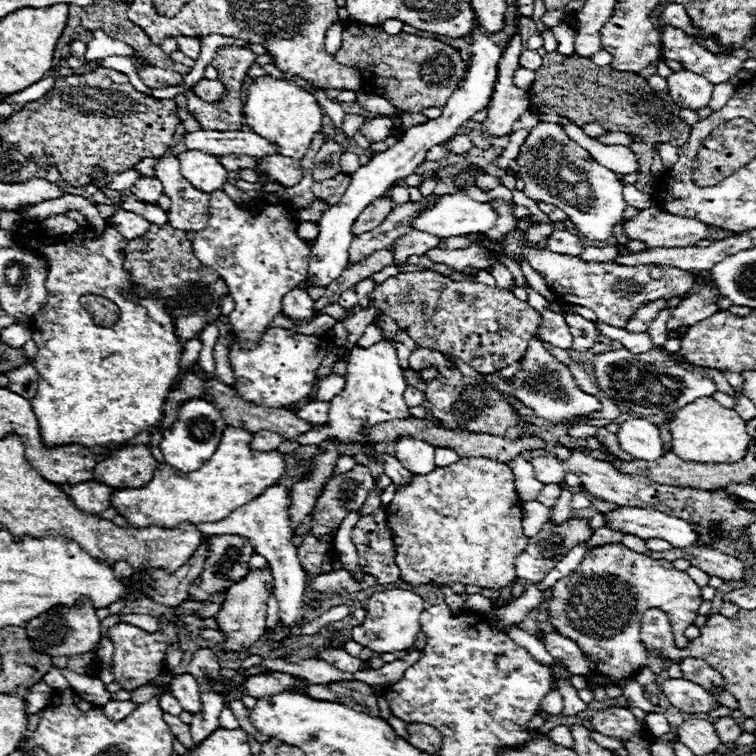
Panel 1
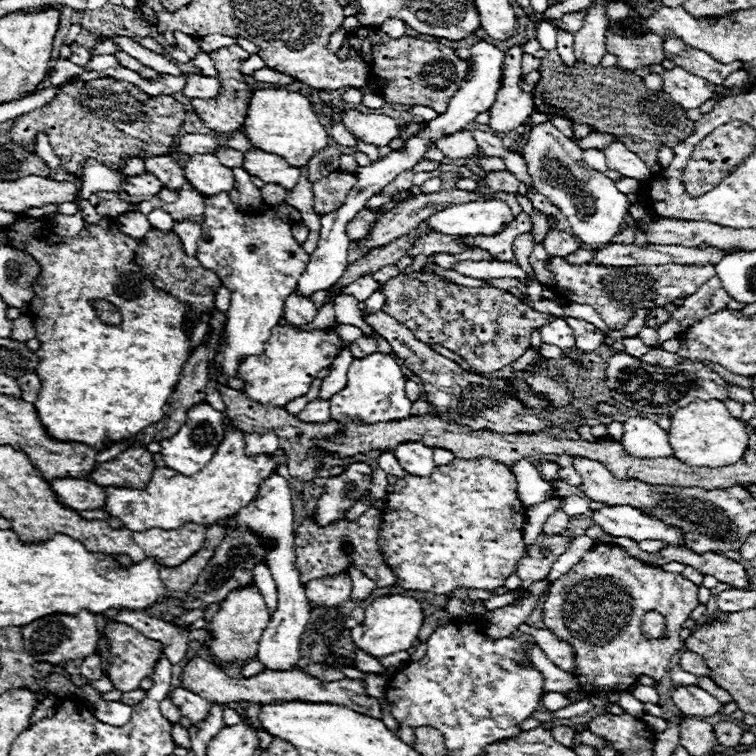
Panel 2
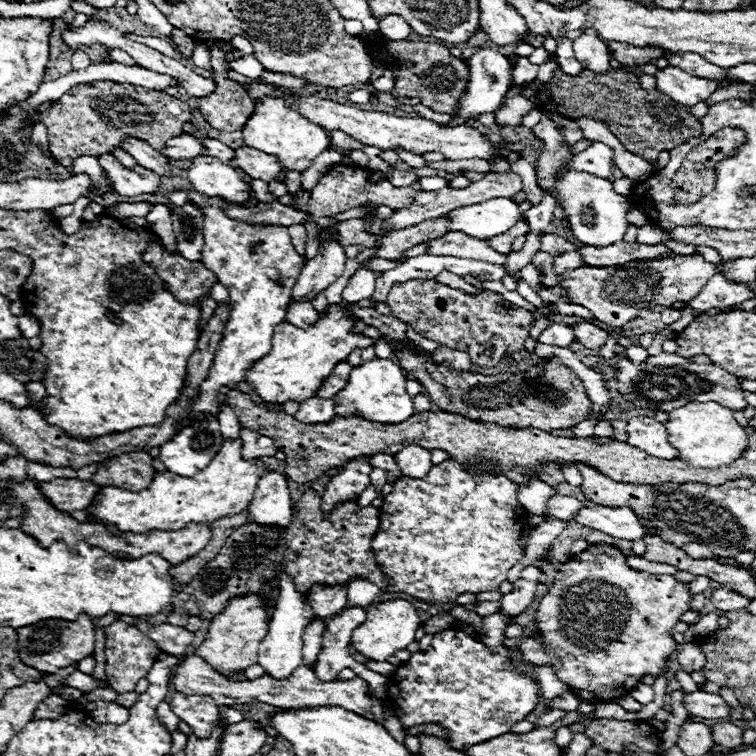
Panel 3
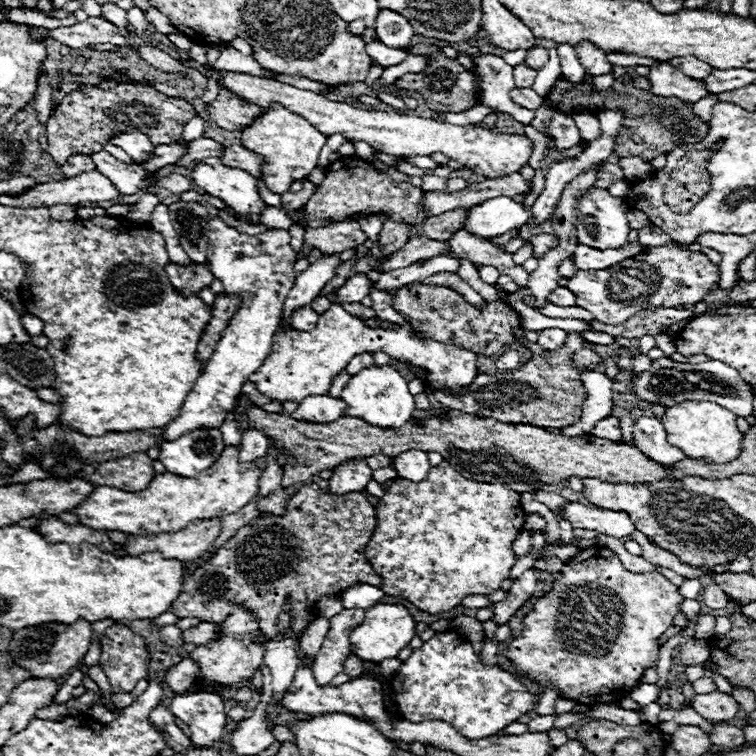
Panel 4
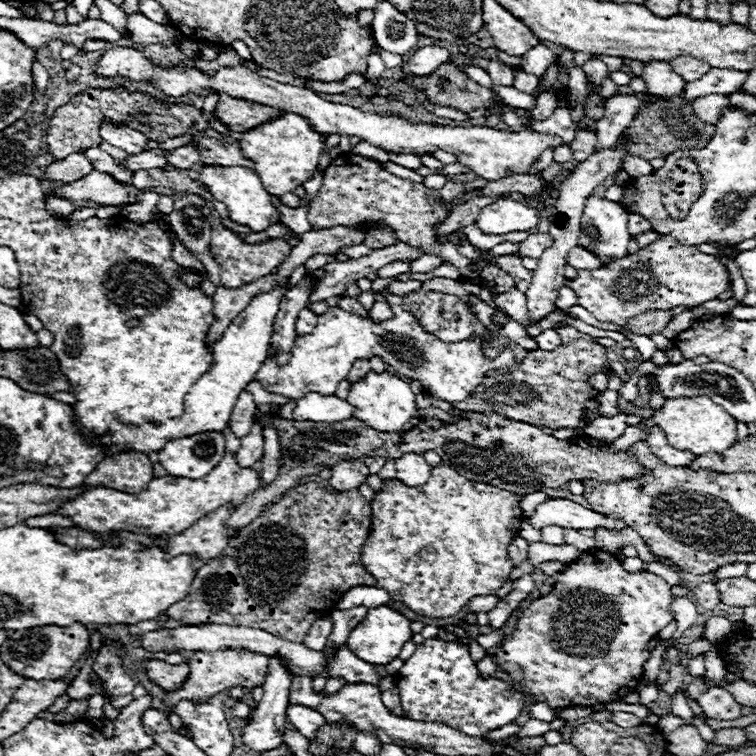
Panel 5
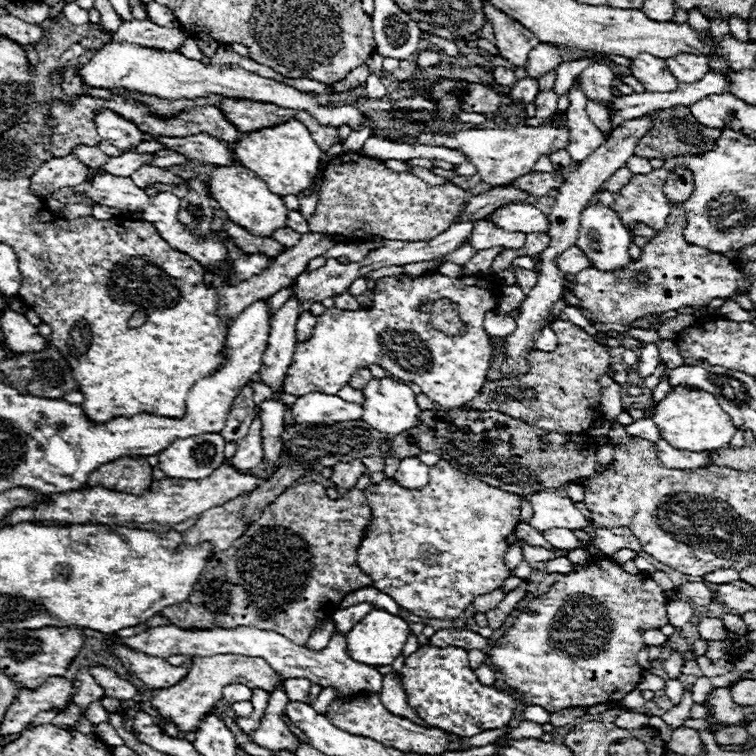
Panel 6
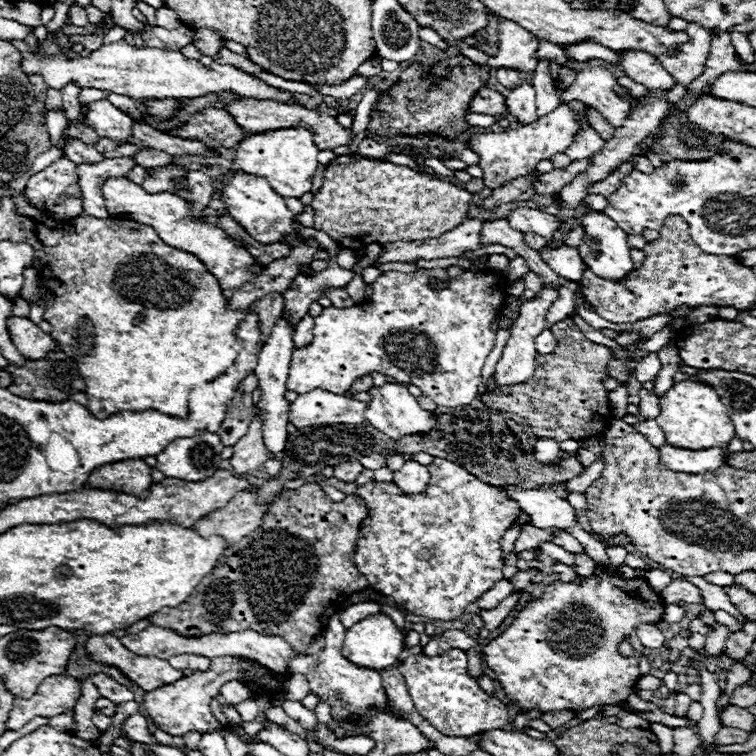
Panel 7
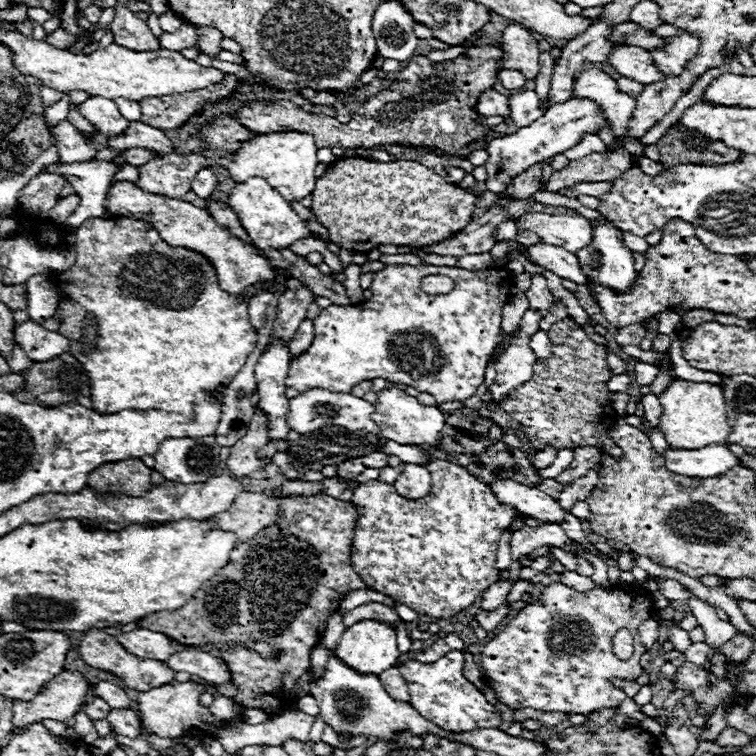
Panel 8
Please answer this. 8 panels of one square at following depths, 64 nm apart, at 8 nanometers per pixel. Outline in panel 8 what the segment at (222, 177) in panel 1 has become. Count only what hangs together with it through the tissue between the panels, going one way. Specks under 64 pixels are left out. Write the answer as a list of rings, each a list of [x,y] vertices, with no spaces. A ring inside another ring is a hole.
[[[252,178],[244,184],[236,184],[236,188],[228,196],[228,206],[232,206],[232,210],[238,214],[252,244],[260,250],[290,248],[296,240],[310,236],[306,222],[298,218],[298,214],[290,208],[290,204],[266,180]]]

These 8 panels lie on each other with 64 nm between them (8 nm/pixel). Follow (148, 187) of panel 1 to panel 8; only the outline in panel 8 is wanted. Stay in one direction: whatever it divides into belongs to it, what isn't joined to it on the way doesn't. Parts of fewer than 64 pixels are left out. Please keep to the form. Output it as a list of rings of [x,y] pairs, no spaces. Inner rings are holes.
[[[46,122],[50,134],[56,138],[56,148],[60,162],[88,162],[96,154],[96,150],[82,138],[82,134],[68,122],[60,122],[54,128]]]

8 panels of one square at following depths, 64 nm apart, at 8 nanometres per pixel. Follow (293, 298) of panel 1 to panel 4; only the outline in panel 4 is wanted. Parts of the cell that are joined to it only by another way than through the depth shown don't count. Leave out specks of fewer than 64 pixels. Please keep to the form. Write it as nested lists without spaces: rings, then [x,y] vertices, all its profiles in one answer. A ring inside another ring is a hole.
[[[304,306],[304,308],[298,308],[294,314],[292,314],[292,326],[296,330],[312,330],[318,322],[318,314],[310,308],[310,306]]]

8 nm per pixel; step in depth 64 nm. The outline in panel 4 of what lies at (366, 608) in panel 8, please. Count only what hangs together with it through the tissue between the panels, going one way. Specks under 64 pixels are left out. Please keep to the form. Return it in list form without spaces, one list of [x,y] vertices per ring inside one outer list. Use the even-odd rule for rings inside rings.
[[[362,608],[342,610],[330,618],[330,630],[314,662],[314,680],[318,686],[330,684],[330,680],[342,672],[342,664],[351,653],[350,632],[358,624],[362,624],[362,620],[364,620]]]

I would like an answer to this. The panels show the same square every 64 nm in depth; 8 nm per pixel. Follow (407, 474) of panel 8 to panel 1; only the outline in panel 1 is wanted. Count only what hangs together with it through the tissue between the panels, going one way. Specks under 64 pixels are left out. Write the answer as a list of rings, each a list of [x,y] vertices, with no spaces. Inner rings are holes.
[[[400,438],[396,442],[396,458],[408,468],[412,474],[428,474],[436,468],[434,464],[434,448],[422,440]]]

